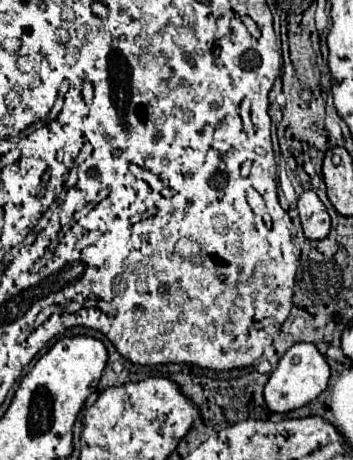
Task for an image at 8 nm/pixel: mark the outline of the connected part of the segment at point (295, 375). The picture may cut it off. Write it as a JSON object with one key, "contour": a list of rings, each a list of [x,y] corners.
{"contour":[[[297,342],[293,344],[285,356],[279,360],[277,368],[273,370],[269,382],[265,384],[265,404],[271,412],[291,412],[295,408],[305,406],[313,398],[317,398],[329,382],[329,364],[319,354],[315,344],[309,342]]]}

